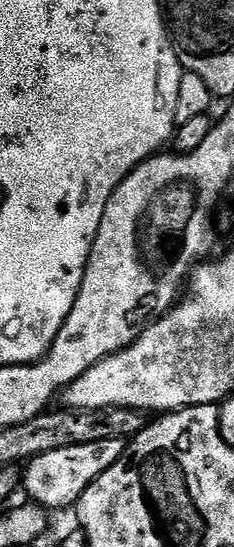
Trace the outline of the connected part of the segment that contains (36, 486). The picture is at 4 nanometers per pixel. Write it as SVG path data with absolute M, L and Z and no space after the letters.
M96 440L96 444L76 444L72 448L56 448L56 452L44 452L40 456L31 458L25 463L26 478L24 474L24 486L26 482L26 498L31 503L37 503L47 511L66 510L73 507L80 500L83 494L91 484L98 479L102 473L108 468L112 468L112 464L116 464L116 460L122 458L122 454L126 451L127 443L123 440Z

